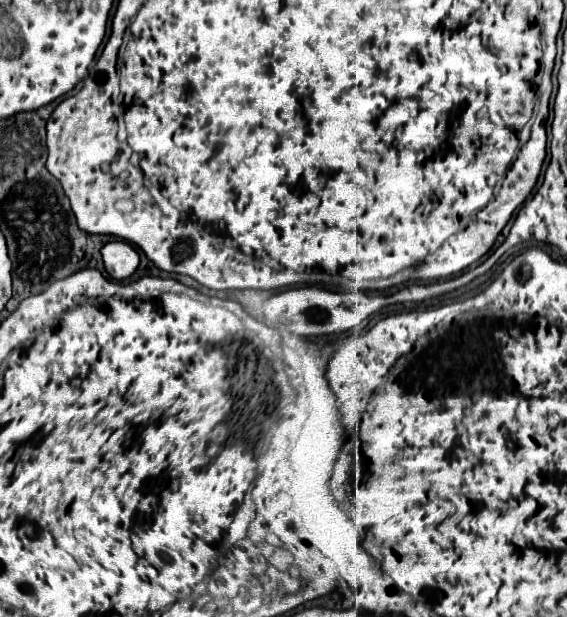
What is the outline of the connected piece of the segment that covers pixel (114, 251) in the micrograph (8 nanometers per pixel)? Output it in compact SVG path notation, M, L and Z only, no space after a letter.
M112 240L100 250L106 272L116 280L126 280L138 268L138 252L122 240Z

